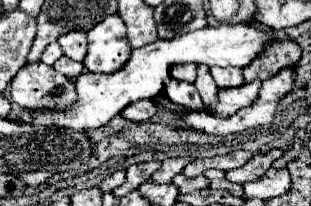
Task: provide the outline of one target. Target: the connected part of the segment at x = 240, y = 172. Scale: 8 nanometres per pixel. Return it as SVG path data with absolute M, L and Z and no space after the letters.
M276 148L271 149L266 155L254 153L254 157L252 157L246 165L228 171L226 177L228 177L228 181L240 183L240 185L246 183L246 181L256 181L256 179L260 179L260 177L266 173L266 169L270 169L270 165L282 155L283 151Z

